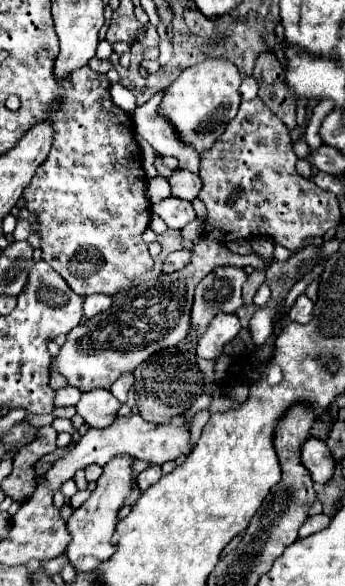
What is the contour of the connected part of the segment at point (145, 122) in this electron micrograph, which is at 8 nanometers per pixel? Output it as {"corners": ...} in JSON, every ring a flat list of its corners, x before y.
{"corners":[[158,91,148,103,136,107,134,111,136,131,156,149,158,155,176,157,180,163,180,169,198,173,198,167,200,167,198,151,194,147,188,147,188,143,184,143,176,133,176,127,158,115,162,95,164,91]]}

